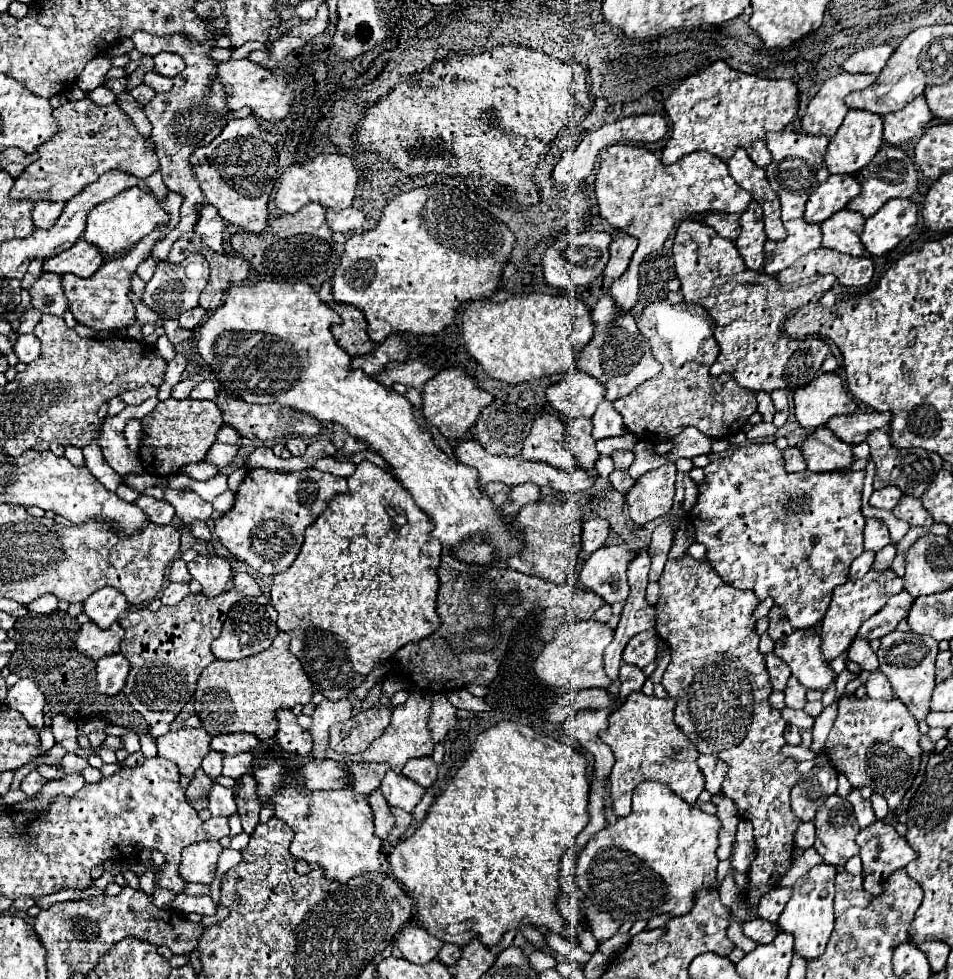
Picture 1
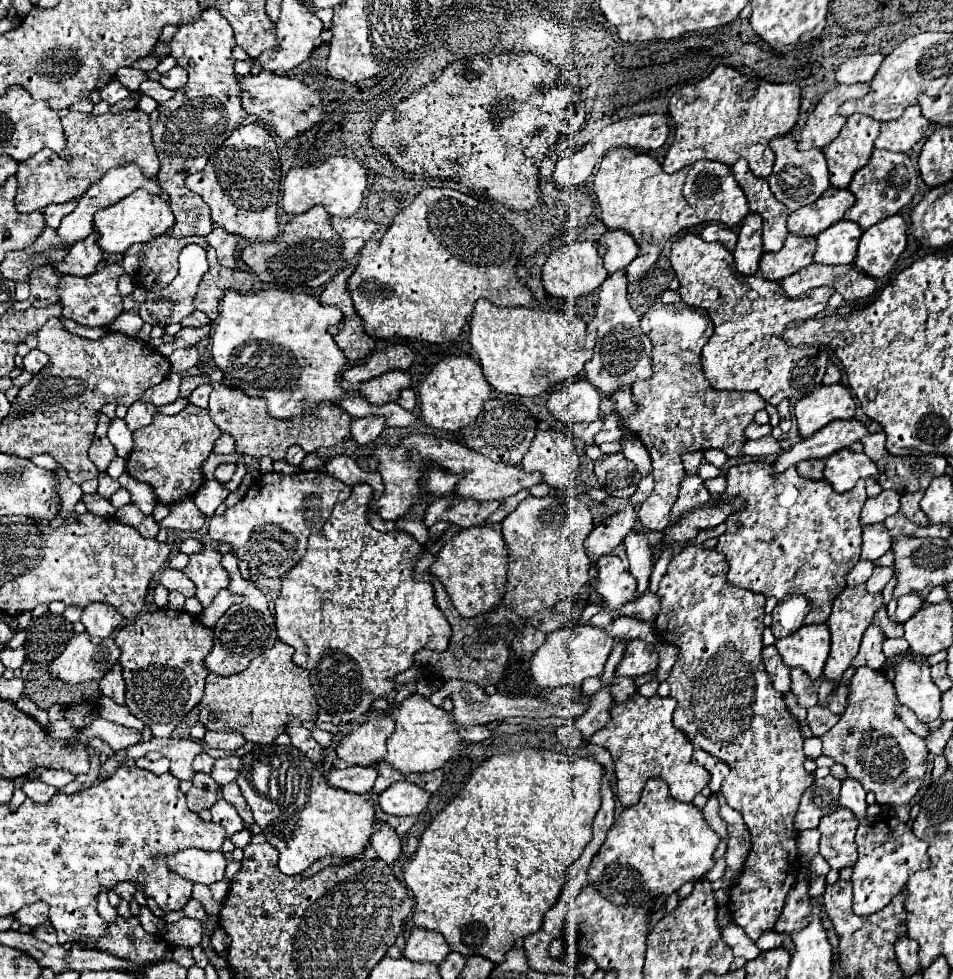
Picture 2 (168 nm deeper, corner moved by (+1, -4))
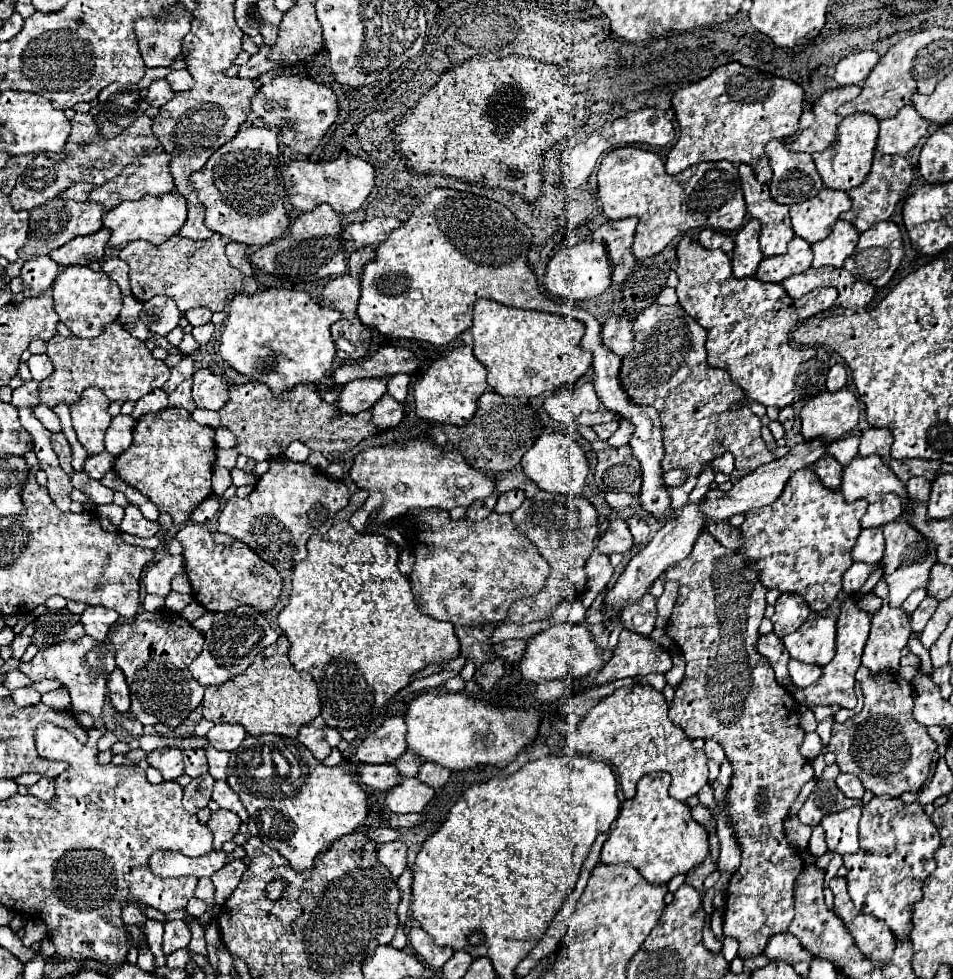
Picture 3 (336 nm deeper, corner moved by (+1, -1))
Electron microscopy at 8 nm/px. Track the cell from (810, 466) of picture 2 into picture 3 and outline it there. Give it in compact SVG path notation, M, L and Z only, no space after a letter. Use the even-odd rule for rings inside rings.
M823 456L819 458L819 462L815 462L811 466L815 470L815 474L821 478L821 482L831 488L831 490L839 490L841 486L841 476L843 476L843 466L833 458L833 456Z

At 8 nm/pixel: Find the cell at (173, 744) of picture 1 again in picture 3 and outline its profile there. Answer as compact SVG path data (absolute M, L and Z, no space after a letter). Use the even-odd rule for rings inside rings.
M159 748L147 756L149 766L157 768L163 780L175 780L183 770L183 752L179 748Z

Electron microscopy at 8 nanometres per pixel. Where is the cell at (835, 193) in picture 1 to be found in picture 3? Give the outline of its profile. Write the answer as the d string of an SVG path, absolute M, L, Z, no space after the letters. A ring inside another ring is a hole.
M823 188L815 198L803 204L791 206L791 224L795 236L807 240L809 244L819 242L829 236L839 214L851 208L851 200L841 190Z

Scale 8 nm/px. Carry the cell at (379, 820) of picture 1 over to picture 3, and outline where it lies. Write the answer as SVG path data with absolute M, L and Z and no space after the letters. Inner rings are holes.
M403 842L381 844L377 856L379 856L379 860L389 868L391 880L397 882L399 876L401 876L401 874L405 872L405 868L407 868L407 846L405 846Z

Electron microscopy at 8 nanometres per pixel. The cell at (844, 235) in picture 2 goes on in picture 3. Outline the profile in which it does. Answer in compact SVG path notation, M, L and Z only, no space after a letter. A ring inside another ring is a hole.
M837 220L831 234L825 240L811 244L815 256L813 268L823 268L823 266L841 268L843 262L853 254L857 242L859 242L859 232L855 230L855 226L851 226L845 220Z

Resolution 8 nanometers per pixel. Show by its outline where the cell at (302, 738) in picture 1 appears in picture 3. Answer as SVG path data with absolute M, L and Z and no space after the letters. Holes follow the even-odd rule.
M311 724L303 726L299 732L299 742L305 744L313 752L313 756L321 762L331 754L331 746L325 742L325 734L317 726L311 726Z

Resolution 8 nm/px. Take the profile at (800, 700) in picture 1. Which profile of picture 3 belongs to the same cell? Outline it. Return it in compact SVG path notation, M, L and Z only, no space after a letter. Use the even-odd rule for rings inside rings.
M789 660L789 674L791 674L791 680L793 680L795 686L807 688L821 678L821 666Z

